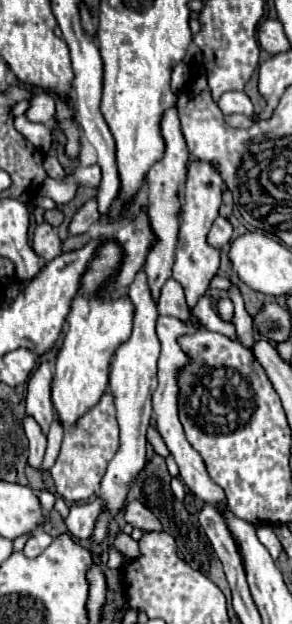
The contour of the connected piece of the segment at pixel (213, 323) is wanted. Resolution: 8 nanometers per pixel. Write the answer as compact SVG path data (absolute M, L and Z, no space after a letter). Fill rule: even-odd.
M203 296L201 300L197 302L193 314L199 318L201 326L205 326L207 330L211 332L219 332L219 334L225 334L229 338L235 338L235 328L223 320L217 318L215 314L215 298L213 296Z

